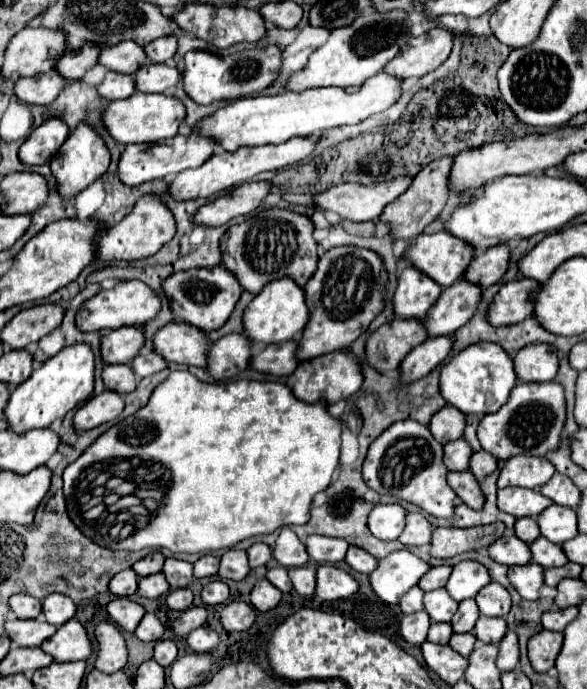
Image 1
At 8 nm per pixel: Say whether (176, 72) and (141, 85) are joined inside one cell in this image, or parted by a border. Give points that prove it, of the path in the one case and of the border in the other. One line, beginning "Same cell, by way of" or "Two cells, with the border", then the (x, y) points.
Same cell, by way of (157, 71)

